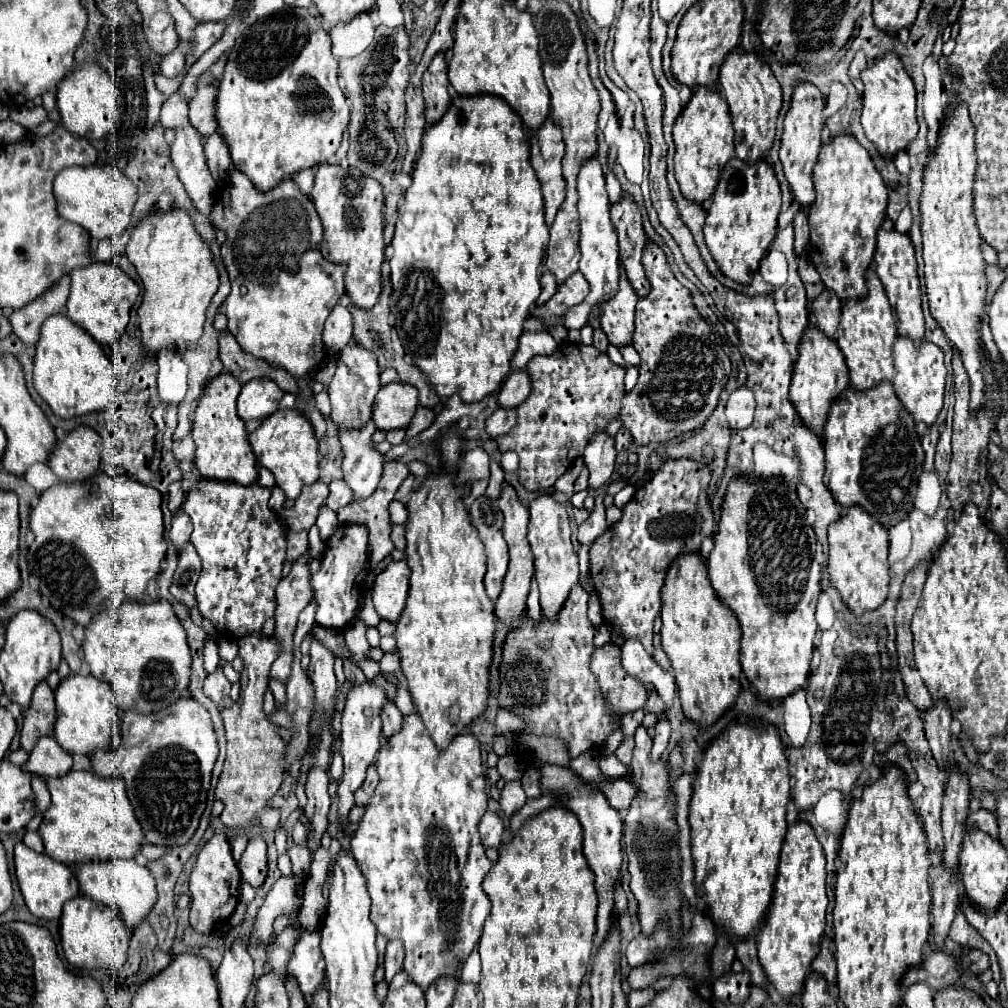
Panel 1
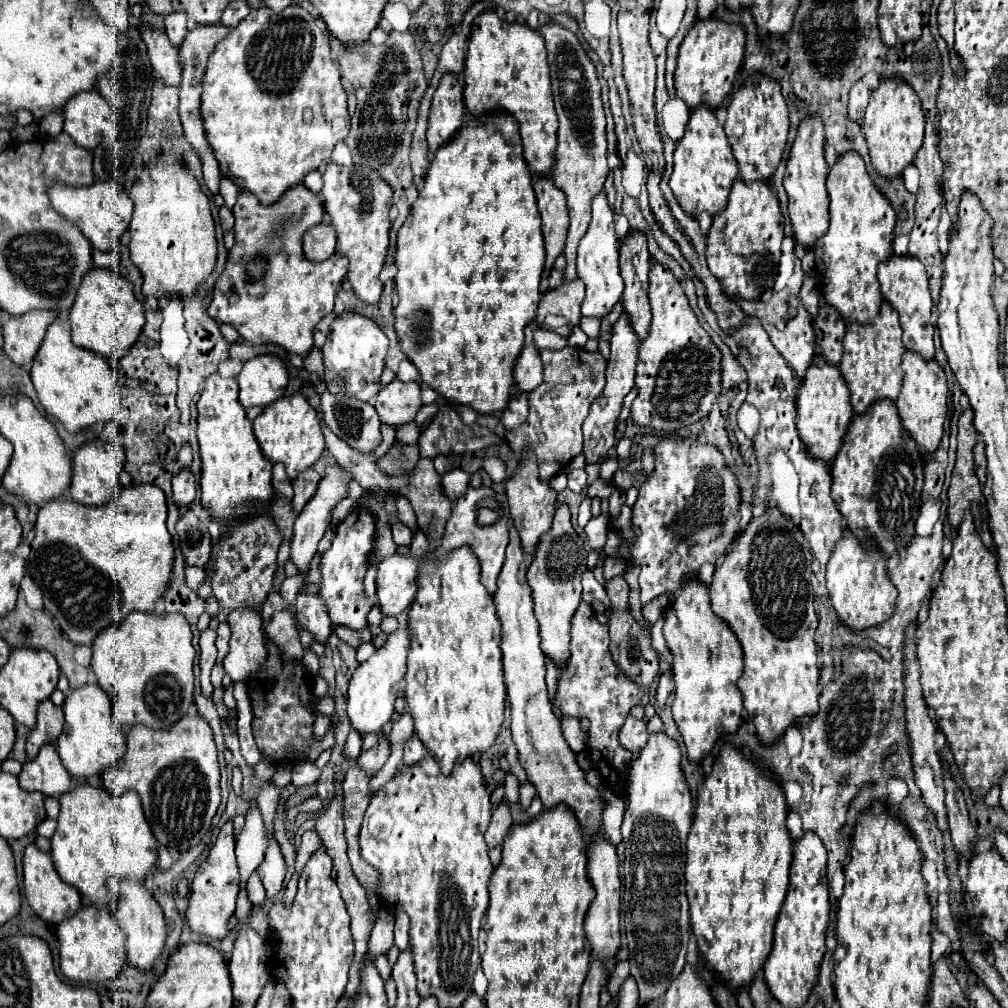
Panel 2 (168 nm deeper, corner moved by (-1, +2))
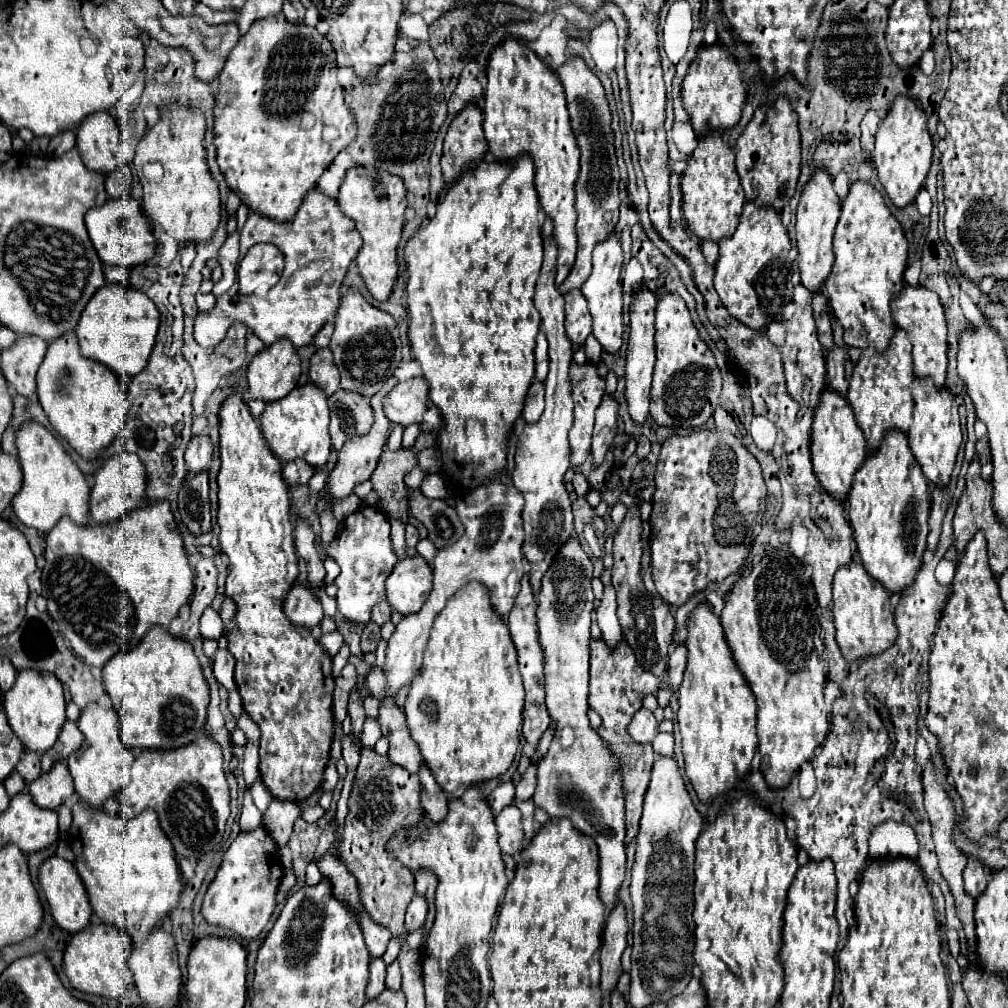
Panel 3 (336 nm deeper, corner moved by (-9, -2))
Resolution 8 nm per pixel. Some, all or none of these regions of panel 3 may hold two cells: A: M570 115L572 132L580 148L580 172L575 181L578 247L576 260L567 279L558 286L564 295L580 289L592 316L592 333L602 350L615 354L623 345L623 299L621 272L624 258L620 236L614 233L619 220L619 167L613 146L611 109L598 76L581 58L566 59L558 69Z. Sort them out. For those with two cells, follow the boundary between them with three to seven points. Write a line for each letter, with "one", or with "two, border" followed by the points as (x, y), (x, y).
A: two, border (613, 233), (594, 246), (591, 252), (591, 271), (580, 288)

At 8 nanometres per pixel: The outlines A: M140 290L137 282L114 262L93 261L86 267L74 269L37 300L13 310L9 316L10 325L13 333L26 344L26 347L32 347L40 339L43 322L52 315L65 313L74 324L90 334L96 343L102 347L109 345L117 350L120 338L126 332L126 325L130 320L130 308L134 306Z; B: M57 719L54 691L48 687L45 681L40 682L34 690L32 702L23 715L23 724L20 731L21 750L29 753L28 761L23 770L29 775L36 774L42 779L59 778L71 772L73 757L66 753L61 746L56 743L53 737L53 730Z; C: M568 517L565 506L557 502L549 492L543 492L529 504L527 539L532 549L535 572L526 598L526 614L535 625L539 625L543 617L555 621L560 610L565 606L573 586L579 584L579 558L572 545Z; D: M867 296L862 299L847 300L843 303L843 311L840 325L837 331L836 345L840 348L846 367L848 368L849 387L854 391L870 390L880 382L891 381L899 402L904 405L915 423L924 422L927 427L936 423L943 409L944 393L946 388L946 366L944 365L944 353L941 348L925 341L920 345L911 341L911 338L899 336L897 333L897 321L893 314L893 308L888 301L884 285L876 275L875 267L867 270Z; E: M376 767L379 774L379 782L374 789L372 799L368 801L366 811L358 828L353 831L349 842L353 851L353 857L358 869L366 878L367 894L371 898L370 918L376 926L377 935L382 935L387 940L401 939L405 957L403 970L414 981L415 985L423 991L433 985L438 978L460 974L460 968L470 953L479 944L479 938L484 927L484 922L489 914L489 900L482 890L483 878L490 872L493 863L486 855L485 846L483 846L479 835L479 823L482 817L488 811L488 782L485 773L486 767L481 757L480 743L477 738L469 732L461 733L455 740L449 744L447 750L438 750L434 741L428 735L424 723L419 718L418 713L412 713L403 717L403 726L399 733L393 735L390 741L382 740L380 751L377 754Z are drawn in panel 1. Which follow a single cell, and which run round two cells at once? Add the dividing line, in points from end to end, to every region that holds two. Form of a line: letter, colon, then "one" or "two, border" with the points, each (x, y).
A: two, border (69, 275), (70, 290), (64, 306), (65, 312)
B: two, border (52, 735), (49, 734), (41, 737), (30, 750), (30, 753)
C: two, border (534, 577), (539, 591), (538, 601), (543, 616)
D: two, border (898, 335), (893, 342), (891, 352), (895, 369), (891, 381)
E: one

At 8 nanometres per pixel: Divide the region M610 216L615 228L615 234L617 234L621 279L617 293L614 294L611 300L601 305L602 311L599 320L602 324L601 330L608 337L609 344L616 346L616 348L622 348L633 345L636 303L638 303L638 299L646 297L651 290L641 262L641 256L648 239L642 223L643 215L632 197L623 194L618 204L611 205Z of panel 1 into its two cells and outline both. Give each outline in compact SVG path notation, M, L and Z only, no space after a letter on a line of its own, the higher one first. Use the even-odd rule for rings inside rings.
M623 194L618 204L611 205L610 216L617 234L619 265L625 271L638 299L650 293L651 287L641 262L647 245L641 211L632 197Z
M621 271L619 288L611 300L601 305L599 320L601 330L608 337L609 344L622 348L633 345L635 329L635 307L638 296L632 288L625 271Z

